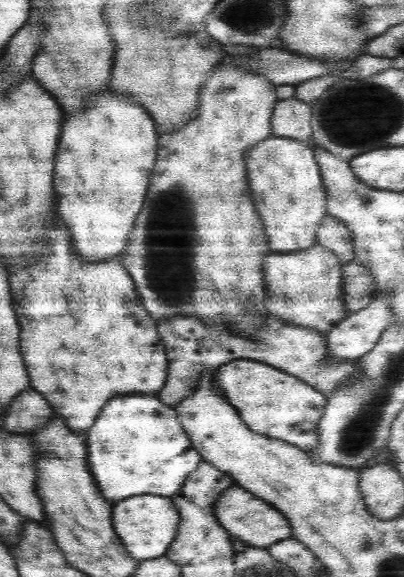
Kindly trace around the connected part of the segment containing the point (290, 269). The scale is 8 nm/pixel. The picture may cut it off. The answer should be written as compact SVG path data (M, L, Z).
M316 244L298 252L268 254L263 271L265 287L268 289L266 298L267 304L270 304L270 314L280 318L283 324L298 325L301 328L328 334L329 330L347 317L348 307L346 307L344 278L342 278L343 264L326 247Z

